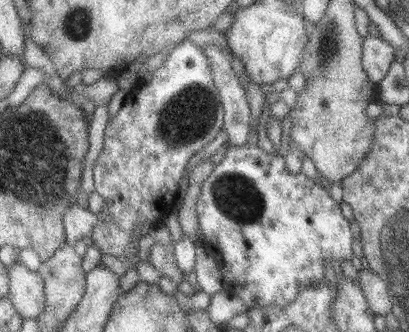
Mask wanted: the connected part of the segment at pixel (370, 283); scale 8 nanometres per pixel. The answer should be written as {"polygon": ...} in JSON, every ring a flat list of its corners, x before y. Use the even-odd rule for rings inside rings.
{"polygon":[[371,270,359,271,356,282,368,302,368,309,374,315,386,316,392,310,392,302,386,282]]}

